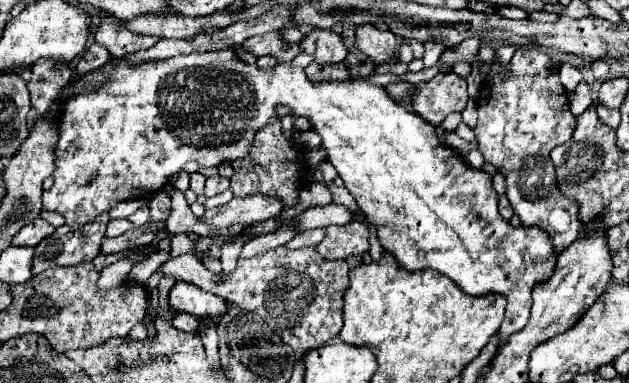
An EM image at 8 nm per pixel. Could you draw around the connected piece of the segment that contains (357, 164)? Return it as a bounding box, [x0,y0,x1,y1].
[43,49,557,347]

